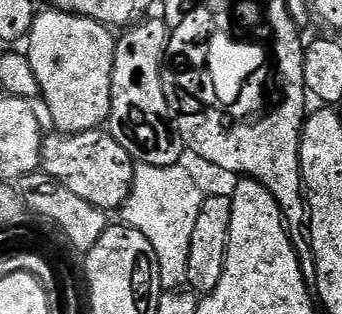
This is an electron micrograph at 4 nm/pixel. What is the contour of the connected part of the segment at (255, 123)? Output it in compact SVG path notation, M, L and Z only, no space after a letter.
M305 85L298 89L298 97L290 93L290 105L202 105L202 113L206 117L173 117L175 130L182 138L183 146L190 149L202 161L223 169L226 173L242 173L243 178L258 181L276 199L282 208L282 216L286 223L286 233L290 237L292 247L298 256L300 271L308 286L317 286L316 259L310 242L310 211L306 208L306 194L302 188L302 164L300 163L300 147L302 146L302 127L308 116L308 94Z

